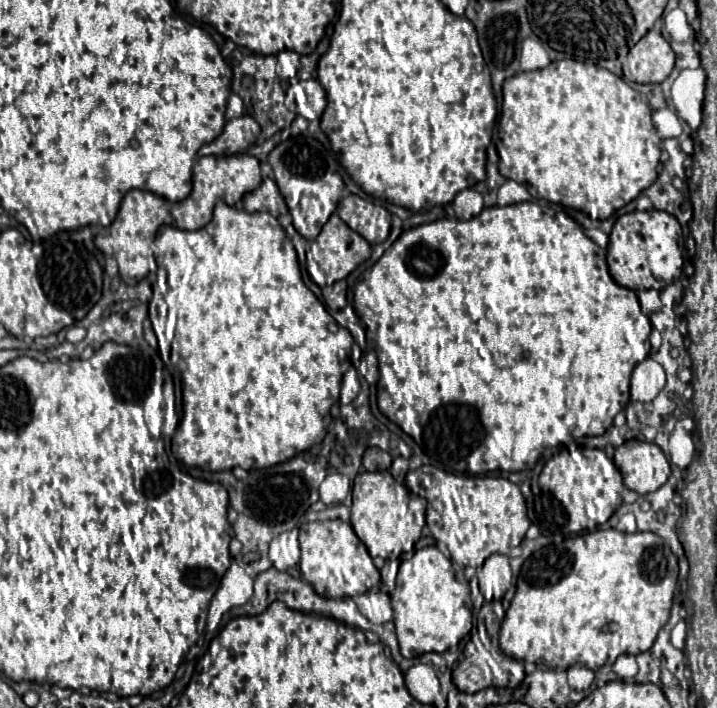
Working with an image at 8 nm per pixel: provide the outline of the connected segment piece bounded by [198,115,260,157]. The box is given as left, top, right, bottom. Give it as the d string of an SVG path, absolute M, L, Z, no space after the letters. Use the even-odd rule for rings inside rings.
M242 115L236 119L230 119L224 127L224 131L208 145L202 145L198 155L234 155L234 153L244 153L250 145L256 143L260 135L260 125L250 117Z

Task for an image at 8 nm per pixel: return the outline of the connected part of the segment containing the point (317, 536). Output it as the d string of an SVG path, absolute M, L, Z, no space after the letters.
M332 519L332 521L312 521L300 527L300 573L320 597L326 599L342 599L356 597L380 583L380 571L374 567L372 557L366 545L356 537L350 523Z

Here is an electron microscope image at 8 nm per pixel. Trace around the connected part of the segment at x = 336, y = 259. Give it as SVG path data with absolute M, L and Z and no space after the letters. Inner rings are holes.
M336 213L328 219L320 235L312 242L306 253L306 268L311 279L320 287L332 285L352 273L360 263L370 257L370 245L364 237L352 231Z

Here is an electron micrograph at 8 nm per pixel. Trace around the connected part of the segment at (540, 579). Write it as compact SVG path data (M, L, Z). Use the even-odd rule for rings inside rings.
M600 529L560 539L538 549L524 561L516 581L516 595L502 621L500 649L518 661L538 663L540 659L546 667L568 669L572 665L584 665L594 671L612 665L618 655L638 655L652 647L658 631L666 625L676 579L678 561L668 543L654 533Z

